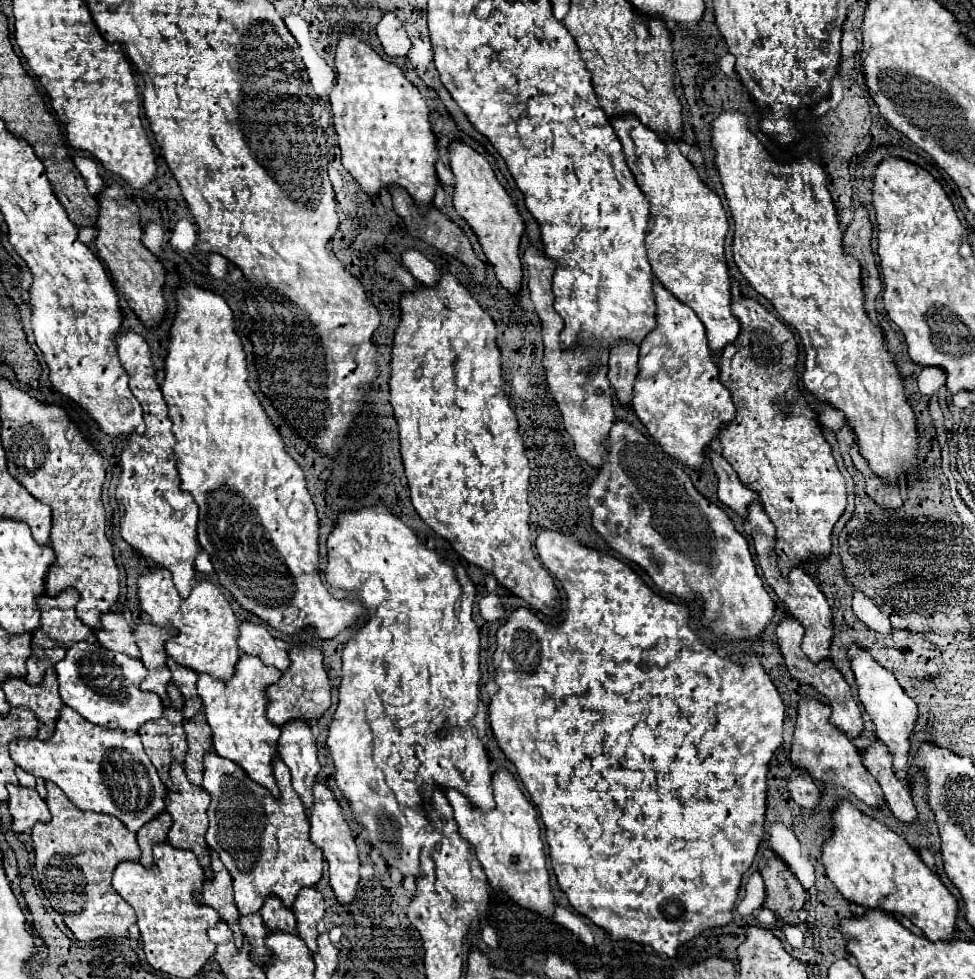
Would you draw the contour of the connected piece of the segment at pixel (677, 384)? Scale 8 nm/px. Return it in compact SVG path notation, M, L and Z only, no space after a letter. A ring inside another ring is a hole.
M658 281L654 283L654 295L658 327L640 345L632 407L650 439L668 457L676 457L680 465L700 471L706 447L736 417L736 409L732 395L718 379L718 367L708 349L702 321L676 297L670 297Z

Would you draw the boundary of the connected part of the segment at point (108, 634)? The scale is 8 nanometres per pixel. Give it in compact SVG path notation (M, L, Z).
M108 613L102 617L102 629L96 631L98 641L110 649L110 651L120 651L130 657L140 657L140 649L134 643L132 627L126 623L126 619L120 613Z

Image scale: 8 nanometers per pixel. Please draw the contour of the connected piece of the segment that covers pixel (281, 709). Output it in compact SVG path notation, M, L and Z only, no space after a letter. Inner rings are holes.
M304 645L304 647L294 647L290 651L292 665L288 673L282 675L282 679L266 689L268 693L268 719L274 725L286 725L288 721L310 721L310 719L320 719L328 707L332 705L332 687L326 675L326 669L322 665L322 653L316 647Z

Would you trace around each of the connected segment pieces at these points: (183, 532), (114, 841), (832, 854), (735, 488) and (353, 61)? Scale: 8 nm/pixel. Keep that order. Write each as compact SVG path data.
M122 331L116 337L118 357L130 375L130 391L140 401L144 411L146 431L140 437L130 437L122 451L122 475L116 487L116 499L124 505L124 517L120 519L120 535L142 557L168 569L174 577L180 597L188 597L194 585L194 561L200 551L196 539L198 509L190 493L180 489L180 479L174 461L174 435L172 421L162 391L156 385L154 367L150 361L148 343L134 331Z
M46 783L46 789L46 803L52 813L52 821L32 829L36 857L34 867L42 891L78 941L90 943L94 939L126 937L130 925L136 923L136 913L112 889L110 881L118 863L140 859L136 835L124 829L116 817L102 813L80 813L80 809L76 809L56 785Z
M842 801L834 811L832 837L822 845L822 859L830 881L844 899L866 909L900 913L916 923L930 941L952 941L956 933L958 901L932 873L920 855L884 823L860 813L852 803Z
M710 453L710 459L712 459L712 467L718 475L718 499L720 499L720 503L724 507L734 509L742 519L746 519L748 505L758 501L756 493L740 483L740 479L736 477L736 471L732 469L732 465L728 465L728 461L720 453Z
M342 33L336 49L336 87L330 93L334 131L338 135L338 147L342 153L342 165L358 181L362 191L370 197L378 197L382 189L392 185L402 187L418 203L420 213L432 207L436 195L436 137L430 125L430 109L420 91L404 77L404 73L390 61L384 61L372 47L360 39Z

